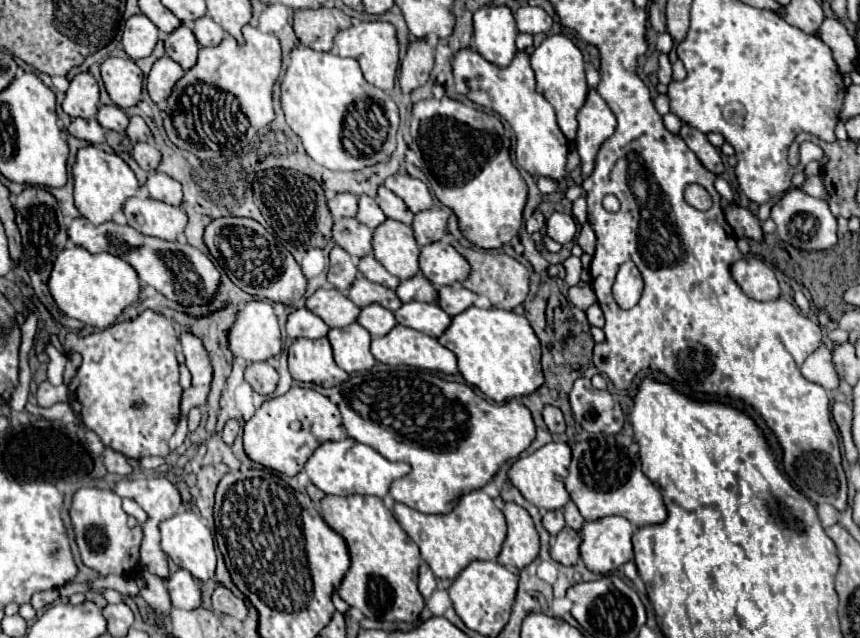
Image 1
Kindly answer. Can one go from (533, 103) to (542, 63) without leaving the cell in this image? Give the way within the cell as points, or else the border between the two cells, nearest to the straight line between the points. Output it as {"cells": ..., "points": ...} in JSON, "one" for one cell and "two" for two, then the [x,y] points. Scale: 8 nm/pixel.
{"cells":"two","points":[[530,56],[531,67],[535,74],[536,92],[544,96],[552,105],[552,108],[554,108],[558,126],[571,145]]}

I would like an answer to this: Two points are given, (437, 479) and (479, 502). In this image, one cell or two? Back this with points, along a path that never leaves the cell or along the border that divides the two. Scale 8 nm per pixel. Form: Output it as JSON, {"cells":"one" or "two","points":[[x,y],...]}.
{"cells":"two","points":[[396,502],[406,504],[406,506],[424,514],[447,514],[452,511],[452,508],[455,508],[460,496],[472,492],[472,490],[484,489]]}

